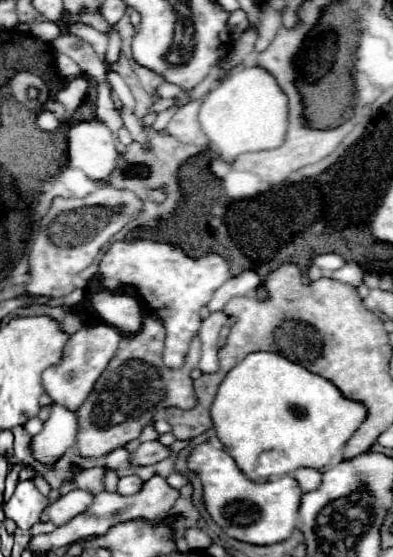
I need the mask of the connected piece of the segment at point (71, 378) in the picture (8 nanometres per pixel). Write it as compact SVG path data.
M108 323L82 327L80 331L70 335L60 363L42 373L42 387L50 395L52 403L62 405L68 411L76 411L90 395L98 375L102 375L102 371L106 369L106 363L110 363L110 359L114 357L120 339L122 339L122 333Z

